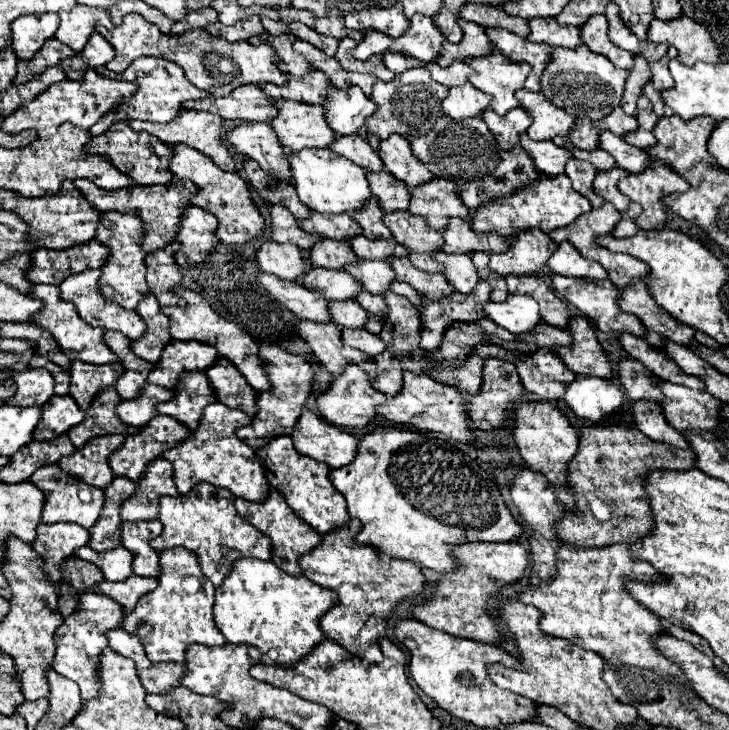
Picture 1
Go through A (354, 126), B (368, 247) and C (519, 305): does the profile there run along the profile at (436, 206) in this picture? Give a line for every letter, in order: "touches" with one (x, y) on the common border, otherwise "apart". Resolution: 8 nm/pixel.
A: apart
B: apart
C: apart

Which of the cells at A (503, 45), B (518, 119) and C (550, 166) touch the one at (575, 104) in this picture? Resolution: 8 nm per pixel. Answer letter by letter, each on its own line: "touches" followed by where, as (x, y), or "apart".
A: touches (545, 69)
B: apart
C: apart

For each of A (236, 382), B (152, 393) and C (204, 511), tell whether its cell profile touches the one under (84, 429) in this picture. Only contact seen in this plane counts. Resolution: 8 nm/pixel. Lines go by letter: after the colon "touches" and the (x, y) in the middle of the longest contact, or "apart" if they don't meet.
A: apart
B: touches (121, 418)
C: apart

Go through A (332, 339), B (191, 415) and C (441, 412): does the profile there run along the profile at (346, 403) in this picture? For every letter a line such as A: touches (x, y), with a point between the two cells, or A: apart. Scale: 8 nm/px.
A: touches (359, 367)
B: apart
C: touches (377, 408)

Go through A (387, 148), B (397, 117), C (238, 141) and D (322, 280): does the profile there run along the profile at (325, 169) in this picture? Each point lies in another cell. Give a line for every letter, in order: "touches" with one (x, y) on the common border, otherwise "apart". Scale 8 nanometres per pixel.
A: apart
B: apart
C: touches (290, 167)
D: apart

